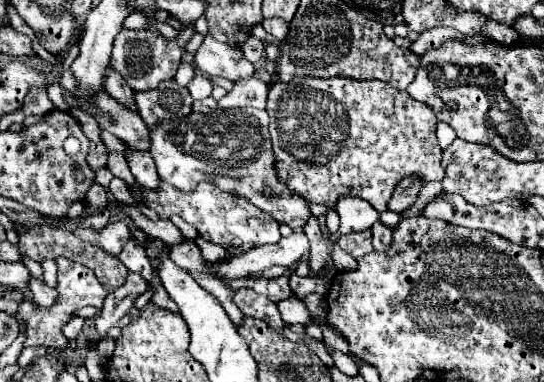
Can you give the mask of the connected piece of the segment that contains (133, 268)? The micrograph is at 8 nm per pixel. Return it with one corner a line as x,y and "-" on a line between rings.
135,239
127,241
127,245
123,247
123,251
119,253
121,263
131,271
131,273
139,273
147,283
151,283
153,279
153,267
145,255
145,249
135,245

